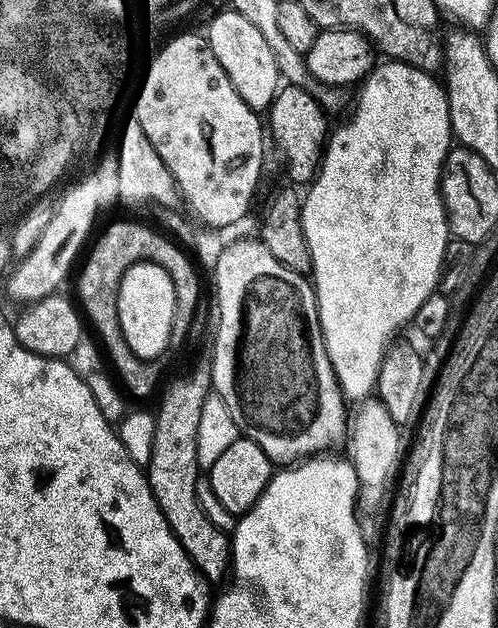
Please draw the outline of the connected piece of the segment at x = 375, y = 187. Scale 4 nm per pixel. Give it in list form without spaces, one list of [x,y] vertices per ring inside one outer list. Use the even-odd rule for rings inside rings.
[[[382,62],[371,71],[357,89],[358,101],[354,104],[354,113],[347,118],[346,124],[329,133],[324,145],[318,175],[305,189],[302,202],[302,229],[310,247],[310,272],[314,293],[318,299],[320,326],[324,334],[324,342],[328,350],[328,358],[334,367],[334,373],[342,386],[342,394],[347,401],[362,402],[375,391],[378,375],[382,370],[382,361],[386,359],[392,345],[395,343],[398,331],[413,321],[425,299],[436,292],[438,275],[442,272],[442,263],[446,253],[446,245],[450,243],[450,224],[446,220],[446,207],[442,204],[442,163],[446,161],[452,147],[450,130],[450,107],[446,101],[446,90],[441,83],[422,84],[428,80],[427,73],[411,64],[397,62]]]

